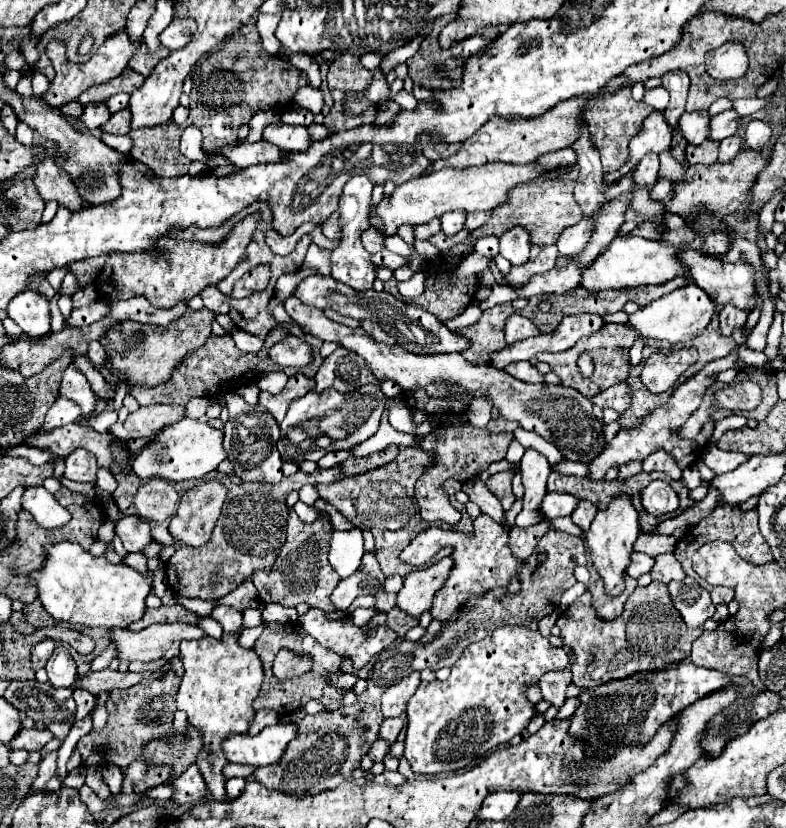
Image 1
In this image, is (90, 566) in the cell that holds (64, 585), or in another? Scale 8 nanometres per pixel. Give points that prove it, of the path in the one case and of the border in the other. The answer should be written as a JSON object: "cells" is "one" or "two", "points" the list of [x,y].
{"cells":"one","points":[[77,572]]}

